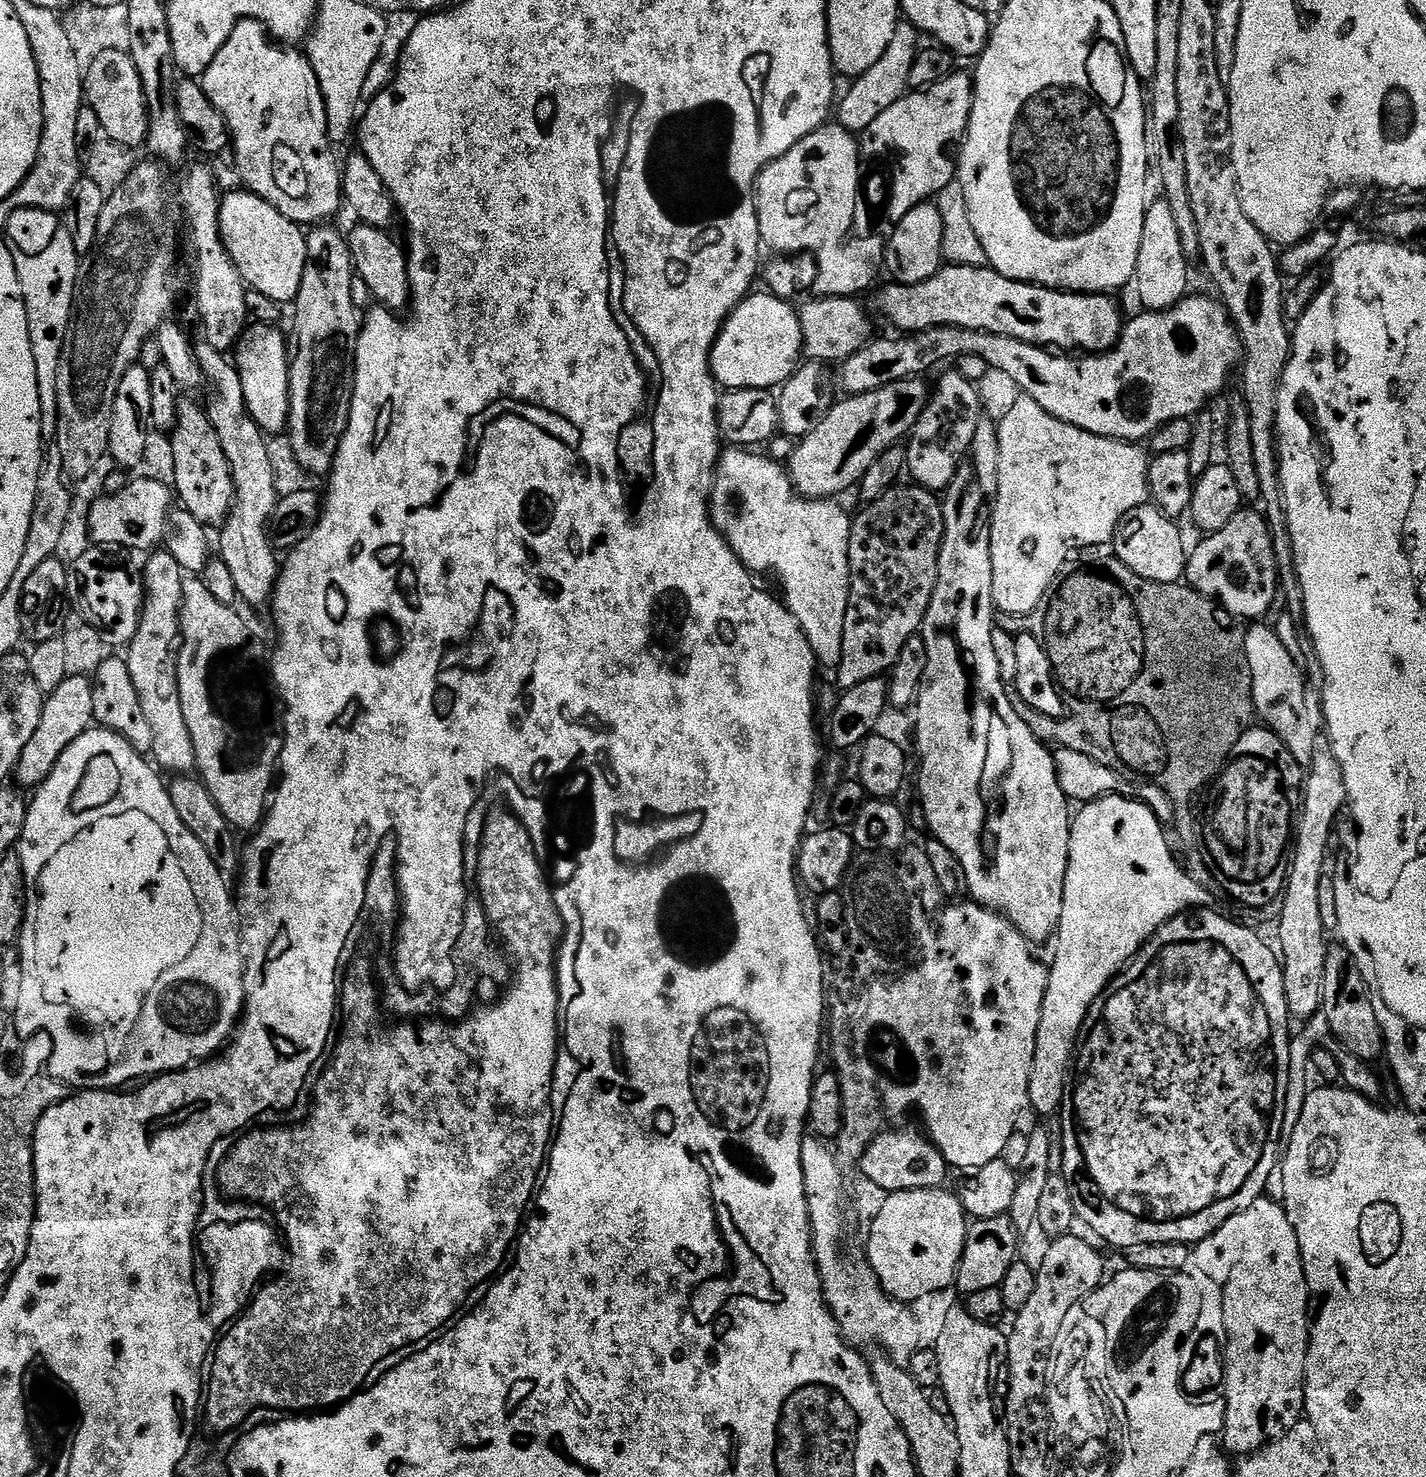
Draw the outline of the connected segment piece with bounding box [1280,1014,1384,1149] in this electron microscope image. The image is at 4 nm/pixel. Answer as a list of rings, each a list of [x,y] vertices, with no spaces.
[[[1322,1014],[1311,1016],[1303,1025],[1300,1033],[1295,1033],[1290,1050],[1290,1074],[1288,1075],[1288,1089],[1286,1090],[1286,1110],[1283,1111],[1282,1134],[1280,1136],[1280,1147],[1286,1149],[1290,1146],[1290,1138],[1294,1134],[1294,1126],[1298,1126],[1298,1118],[1302,1114],[1302,1106],[1306,1102],[1310,1085],[1308,1085],[1308,1063],[1312,1060],[1312,1051],[1315,1048],[1325,1048],[1332,1055],[1332,1060],[1344,1071],[1343,1083],[1351,1088],[1353,1092],[1360,1096],[1365,1096],[1367,1100],[1379,1101],[1384,1088],[1380,1085],[1380,1080],[1371,1072],[1369,1065],[1358,1059],[1350,1050],[1346,1050],[1336,1041],[1336,1036],[1330,1030],[1330,1022]]]

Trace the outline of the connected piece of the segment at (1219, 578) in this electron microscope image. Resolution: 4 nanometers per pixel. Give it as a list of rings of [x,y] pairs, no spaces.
[[[1242,508],[1222,530],[1202,539],[1185,561],[1184,578],[1188,586],[1220,603],[1237,619],[1263,619],[1279,593],[1279,568],[1264,514]]]

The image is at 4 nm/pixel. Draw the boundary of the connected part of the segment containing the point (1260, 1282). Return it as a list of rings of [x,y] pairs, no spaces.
[[[1261,1198],[1231,1216],[1217,1232],[1195,1245],[1194,1268],[1201,1276],[1212,1272],[1212,1276],[1224,1284],[1228,1328],[1232,1328],[1232,1364],[1229,1364],[1224,1403],[1223,1451],[1236,1458],[1247,1458],[1269,1440],[1289,1432],[1305,1415],[1304,1371],[1308,1357],[1310,1297],[1296,1231],[1284,1213],[1283,1203]]]

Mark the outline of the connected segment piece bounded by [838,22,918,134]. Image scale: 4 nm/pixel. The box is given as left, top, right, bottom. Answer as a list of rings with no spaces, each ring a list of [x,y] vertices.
[[[907,22],[897,23],[894,38],[890,38],[890,46],[886,46],[882,58],[878,58],[878,62],[874,62],[874,66],[870,66],[870,70],[866,70],[866,74],[855,77],[851,81],[852,89],[845,94],[841,104],[839,101],[838,123],[841,128],[853,134],[863,134],[870,126],[870,122],[874,122],[878,118],[878,114],[890,110],[890,106],[894,106],[894,102],[898,102],[906,95],[910,88],[908,85],[910,70],[918,53],[916,36],[918,37],[916,25]]]

